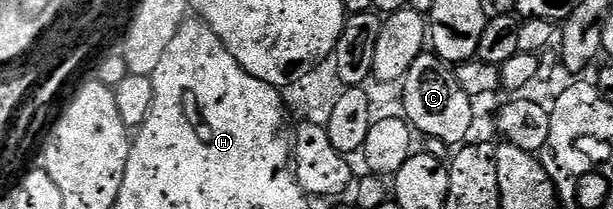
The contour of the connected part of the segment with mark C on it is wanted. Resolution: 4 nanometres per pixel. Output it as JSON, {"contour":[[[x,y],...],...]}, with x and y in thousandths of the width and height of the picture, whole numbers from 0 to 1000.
{"contour":[[[703,239],[687,249],[684,278],[675,297],[675,316],[669,316],[656,397],[659,555],[684,646],[687,632],[688,646],[700,651],[705,670],[719,670],[724,689],[744,689],[742,699],[755,694],[765,665],[763,627],[770,612],[772,464],[763,459],[760,431],[749,407],[742,340],[726,306],[710,249]]]}

